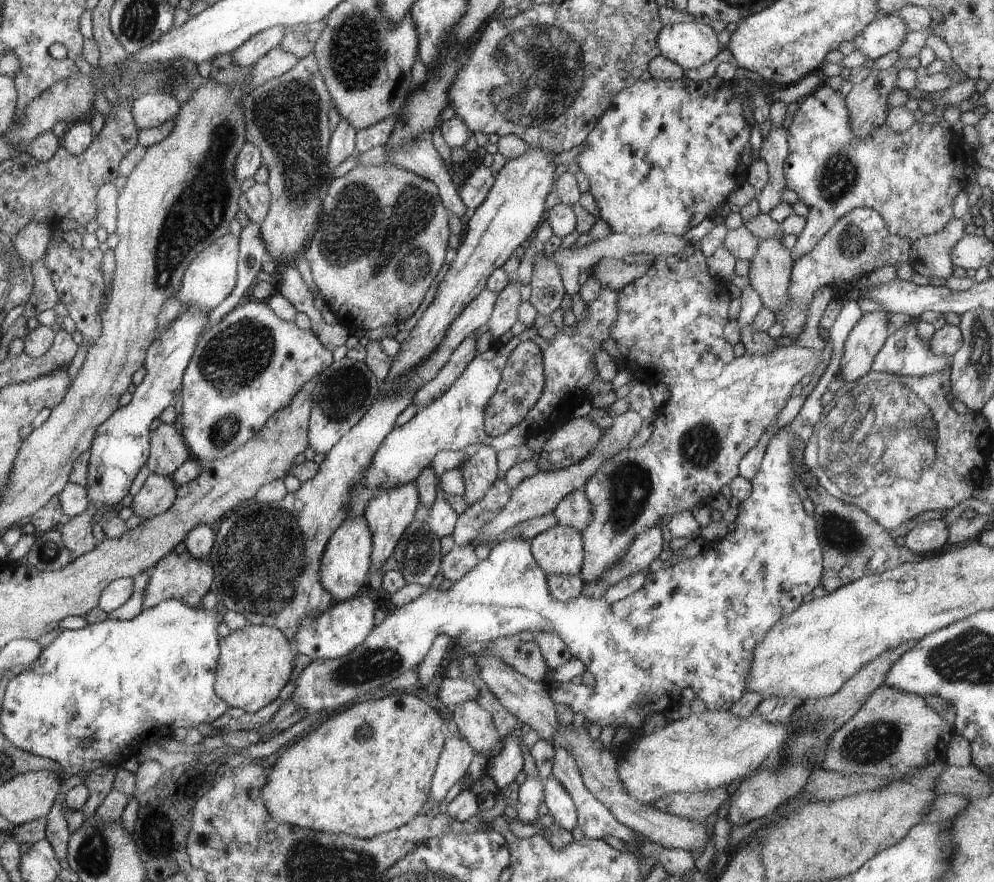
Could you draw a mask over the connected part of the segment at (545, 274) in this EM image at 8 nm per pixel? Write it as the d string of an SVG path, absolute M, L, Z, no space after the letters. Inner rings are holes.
M544 253L534 258L531 285L530 304L538 314L552 318L552 314L560 308L565 288L558 266L546 260Z

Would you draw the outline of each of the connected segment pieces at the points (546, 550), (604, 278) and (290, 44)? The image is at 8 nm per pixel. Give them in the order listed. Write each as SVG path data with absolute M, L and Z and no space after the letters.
M554 525L530 541L538 566L549 575L578 576L585 564L584 536L575 528Z
M644 253L626 255L621 259L600 258L586 274L594 274L602 288L618 292L648 273L655 260L654 255Z
M326 17L315 23L302 23L288 27L280 42L280 48L292 55L297 55L299 59L304 58L313 52L324 28L326 28Z

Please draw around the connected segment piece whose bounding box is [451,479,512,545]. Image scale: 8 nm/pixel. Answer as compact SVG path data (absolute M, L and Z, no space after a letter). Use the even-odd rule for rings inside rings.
M498 479L480 502L472 504L460 515L451 534L456 545L473 544L478 532L506 506L512 496L512 488L505 480Z

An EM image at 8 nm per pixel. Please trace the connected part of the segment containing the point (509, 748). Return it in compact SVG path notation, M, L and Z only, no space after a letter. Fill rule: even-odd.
M518 736L501 738L503 747L501 752L488 758L486 773L499 790L506 790L510 782L516 780L516 776L523 769L523 754Z

